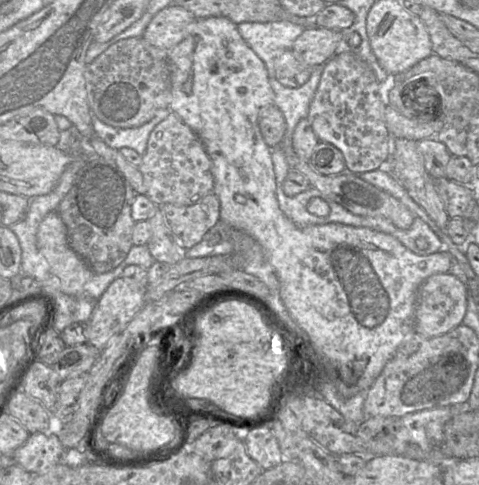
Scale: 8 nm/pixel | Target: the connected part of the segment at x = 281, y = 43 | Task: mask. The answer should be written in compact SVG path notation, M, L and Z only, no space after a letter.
M290 21L243 22L237 25L237 29L248 46L263 61L269 77L275 75L275 58L292 49L294 41L306 27Z

